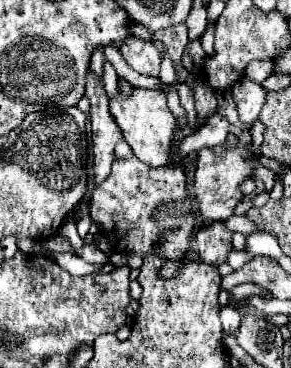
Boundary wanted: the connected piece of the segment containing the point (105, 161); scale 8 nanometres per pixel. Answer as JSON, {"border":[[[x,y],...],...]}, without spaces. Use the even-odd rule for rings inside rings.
{"border":[[[89,72],[87,92],[85,96],[91,102],[89,122],[91,122],[91,138],[93,138],[93,176],[95,186],[99,186],[111,172],[113,148],[121,140],[121,130],[113,122],[109,114],[109,100],[105,96],[103,84]]]}

